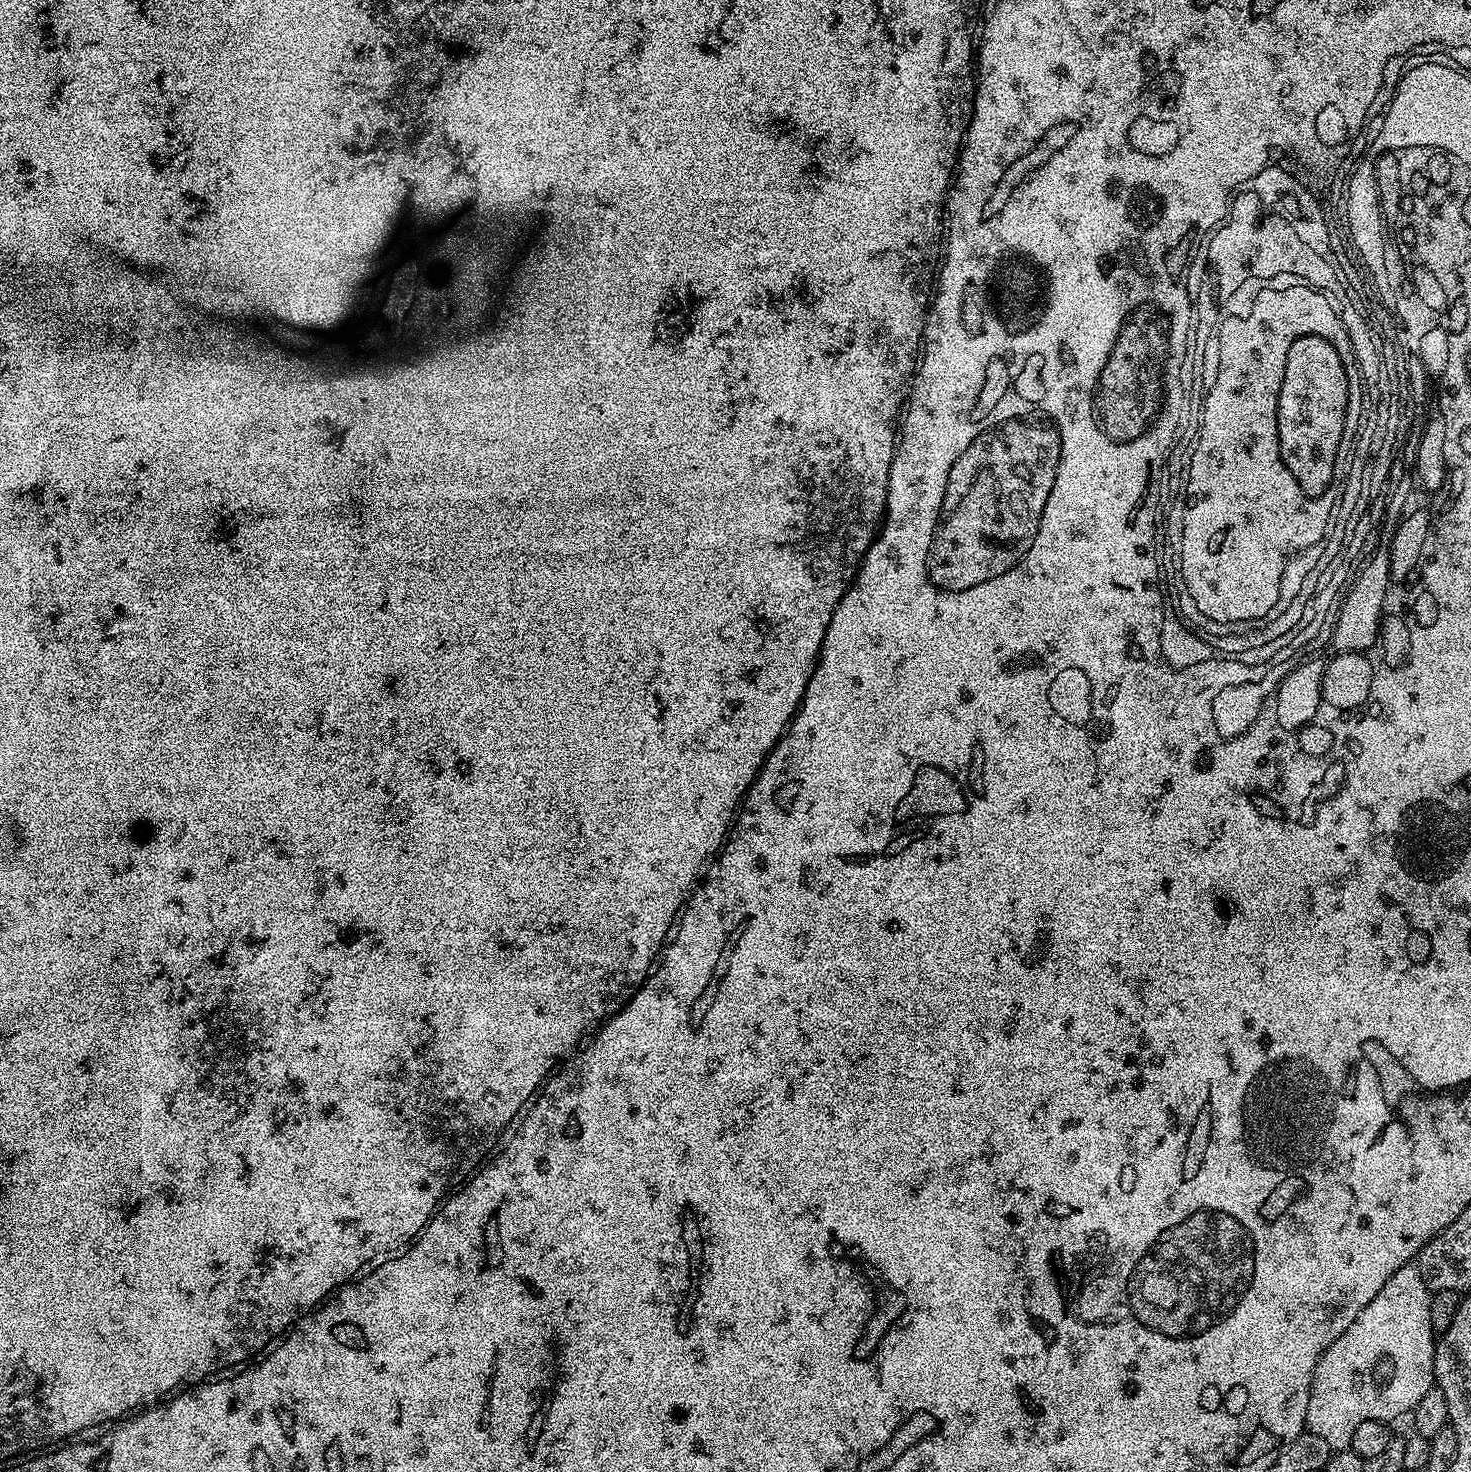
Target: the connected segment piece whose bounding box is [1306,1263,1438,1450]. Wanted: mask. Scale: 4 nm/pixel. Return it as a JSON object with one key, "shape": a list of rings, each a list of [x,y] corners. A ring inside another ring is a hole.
{"shape":[[[1415,1263],[1403,1264],[1396,1271],[1394,1278],[1390,1278],[1390,1282],[1386,1282],[1386,1286],[1382,1286],[1382,1290],[1378,1290],[1378,1294],[1374,1294],[1374,1302],[1370,1302],[1370,1306],[1366,1306],[1366,1310],[1362,1310],[1362,1314],[1358,1314],[1358,1318],[1354,1318],[1354,1322],[1350,1322],[1350,1326],[1339,1336],[1334,1342],[1330,1342],[1330,1346],[1322,1354],[1322,1358],[1318,1362],[1318,1366],[1314,1370],[1314,1378],[1310,1386],[1310,1406],[1306,1406],[1306,1428],[1307,1431],[1318,1434],[1318,1438],[1323,1438],[1326,1446],[1330,1446],[1333,1450],[1351,1449],[1352,1439],[1354,1438],[1354,1430],[1358,1430],[1358,1425],[1362,1422],[1370,1422],[1371,1420],[1383,1420],[1385,1422],[1393,1422],[1399,1416],[1407,1417],[1418,1406],[1418,1402],[1422,1402],[1422,1398],[1426,1398],[1426,1394],[1434,1387],[1436,1375],[1434,1374],[1434,1354],[1436,1353],[1437,1333],[1432,1331],[1430,1326],[1430,1302],[1432,1301],[1432,1292],[1426,1286],[1426,1282],[1422,1278],[1419,1267]]]}

